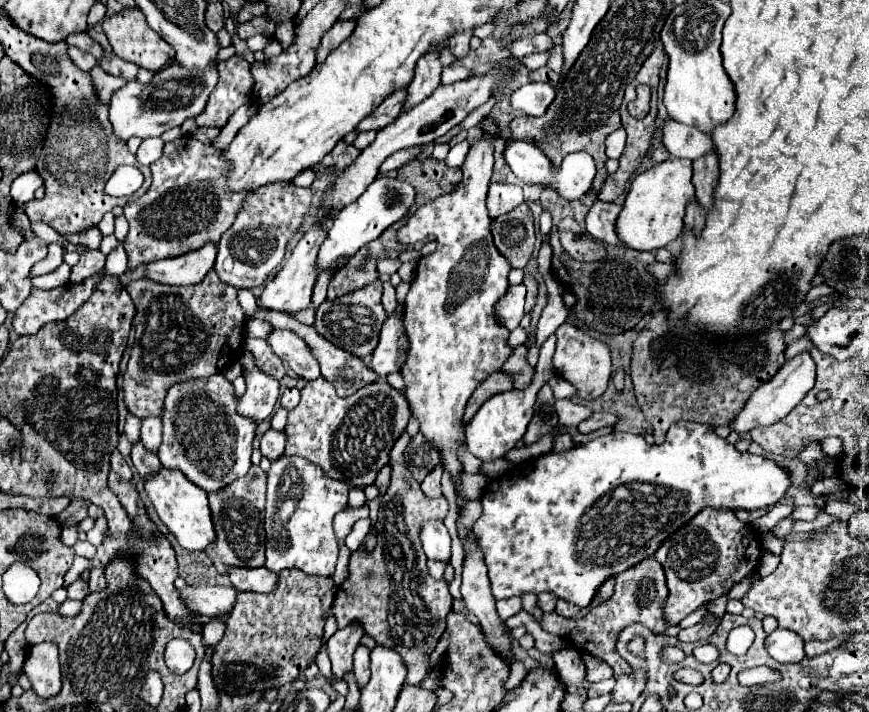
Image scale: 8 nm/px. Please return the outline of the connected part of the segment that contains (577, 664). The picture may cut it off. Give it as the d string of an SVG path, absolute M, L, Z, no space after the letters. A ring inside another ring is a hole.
M560 649L552 655L554 667L566 685L578 685L586 679L586 665L576 649Z

